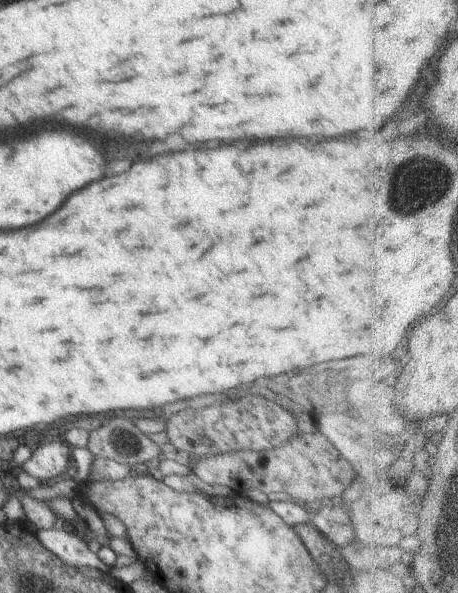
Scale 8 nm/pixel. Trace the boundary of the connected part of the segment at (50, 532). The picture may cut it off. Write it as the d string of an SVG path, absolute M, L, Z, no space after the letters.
M57 528L40 530L36 532L36 538L47 549L56 554L65 564L71 566L89 566L98 568L102 573L110 572L98 555L87 547L88 537L79 531L65 532Z

